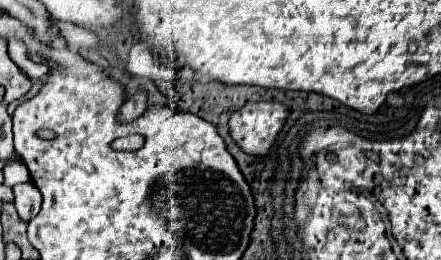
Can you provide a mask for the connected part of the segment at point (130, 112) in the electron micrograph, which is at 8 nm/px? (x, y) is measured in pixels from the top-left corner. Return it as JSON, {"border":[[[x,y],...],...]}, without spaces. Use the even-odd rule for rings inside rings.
{"border":[[[139,92],[139,94],[135,94],[135,96],[131,96],[131,100],[129,102],[125,102],[121,108],[119,108],[119,118],[121,118],[121,122],[131,122],[131,120],[135,120],[135,118],[139,118],[141,114],[143,114],[143,110],[147,108],[147,102],[145,102],[145,94],[143,92]]]}

